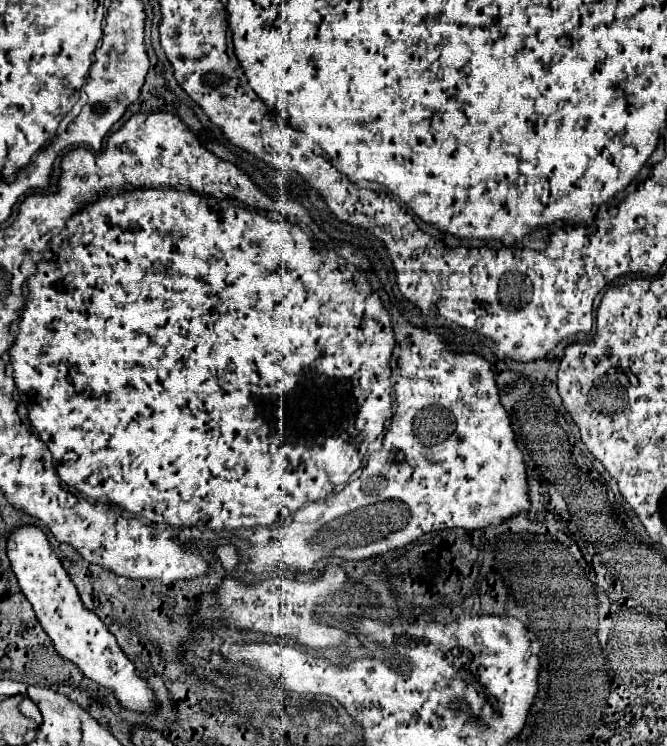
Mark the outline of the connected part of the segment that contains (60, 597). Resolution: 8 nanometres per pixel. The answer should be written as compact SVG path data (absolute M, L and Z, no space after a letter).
M18 527L8 541L8 557L12 561L12 569L18 577L22 593L32 603L34 613L44 631L54 641L56 651L64 659L78 665L88 679L106 689L112 689L116 699L126 709L154 711L156 701L152 689L142 677L136 675L134 663L122 653L114 635L108 633L106 625L92 611L84 609L74 583L66 575L60 559L50 549L46 535L38 527Z

